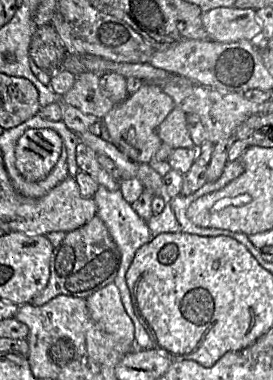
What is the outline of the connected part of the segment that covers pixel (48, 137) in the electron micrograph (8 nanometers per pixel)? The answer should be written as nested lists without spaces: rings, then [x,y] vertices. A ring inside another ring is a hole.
[[[28,129],[16,144],[16,168],[27,181],[43,180],[56,165],[62,149],[62,138],[54,130]]]

